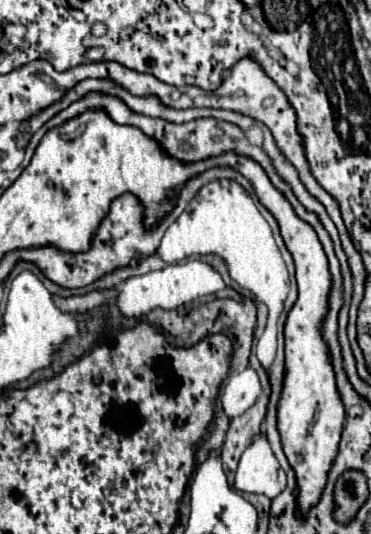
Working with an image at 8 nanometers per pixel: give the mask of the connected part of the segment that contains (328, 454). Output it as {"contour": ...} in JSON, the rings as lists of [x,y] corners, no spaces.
{"contour":[[[223,154],[221,158],[213,158],[213,168],[217,166],[229,166],[251,182],[259,202],[279,222],[285,246],[295,260],[299,298],[295,306],[289,310],[285,322],[285,378],[283,378],[281,398],[277,404],[277,428],[281,434],[285,456],[297,476],[297,486],[299,486],[297,516],[305,518],[309,510],[321,500],[321,494],[327,486],[327,476],[337,458],[339,440],[345,422],[343,404],[335,386],[335,374],[329,364],[327,346],[319,330],[321,318],[325,316],[327,310],[329,262],[325,258],[323,246],[315,230],[295,216],[291,204],[285,200],[285,196],[279,190],[273,190],[273,184],[269,182],[261,166],[257,166],[257,162],[249,162],[249,158],[237,158],[237,154]]]}

